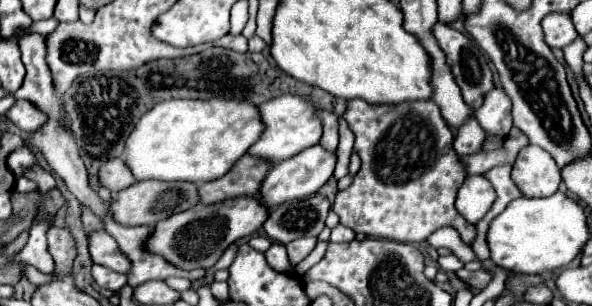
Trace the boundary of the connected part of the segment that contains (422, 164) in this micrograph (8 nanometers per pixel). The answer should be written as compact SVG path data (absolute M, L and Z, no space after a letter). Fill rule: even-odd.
M352 99L348 101L344 119L356 137L354 151L360 155L362 167L352 185L340 191L332 205L332 211L340 217L342 225L350 227L354 233L402 243L424 241L438 227L454 227L466 245L474 243L476 227L464 221L454 207L456 193L466 179L466 167L452 147L452 131L432 99L404 101L404 105L368 105L366 101Z

